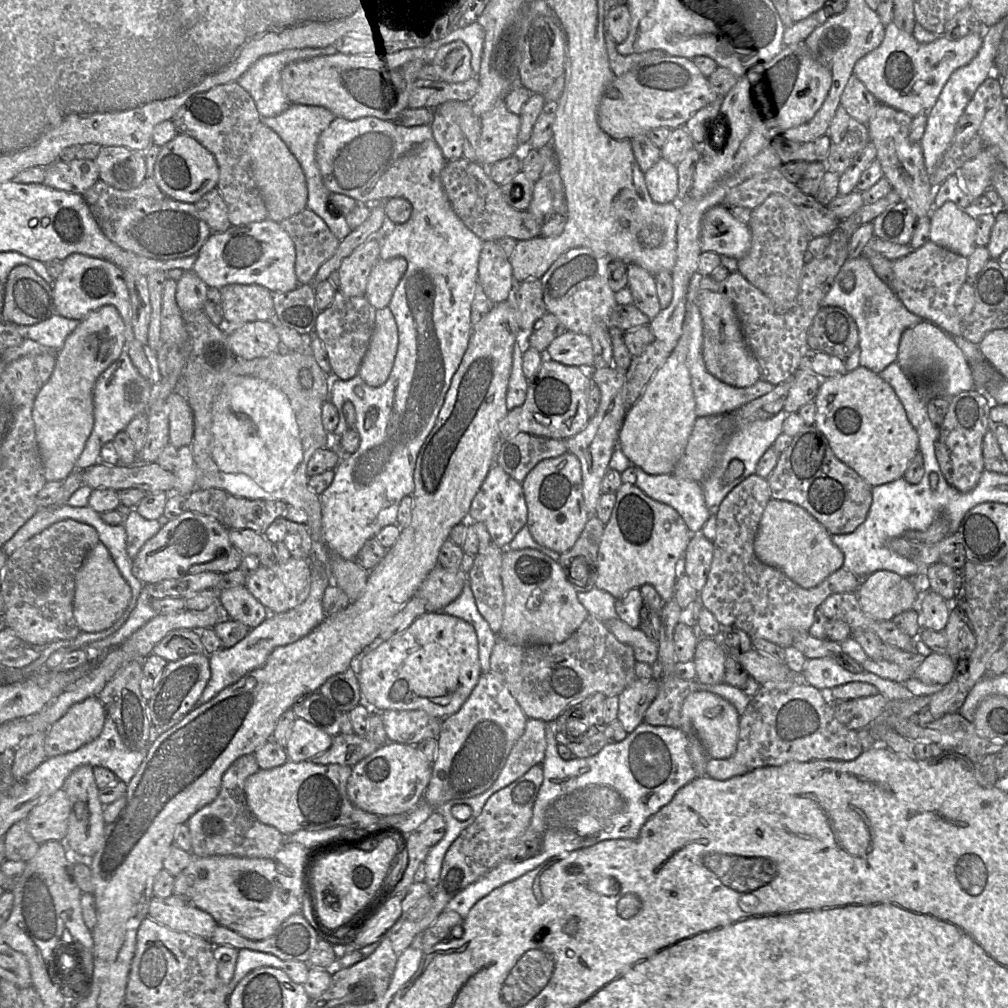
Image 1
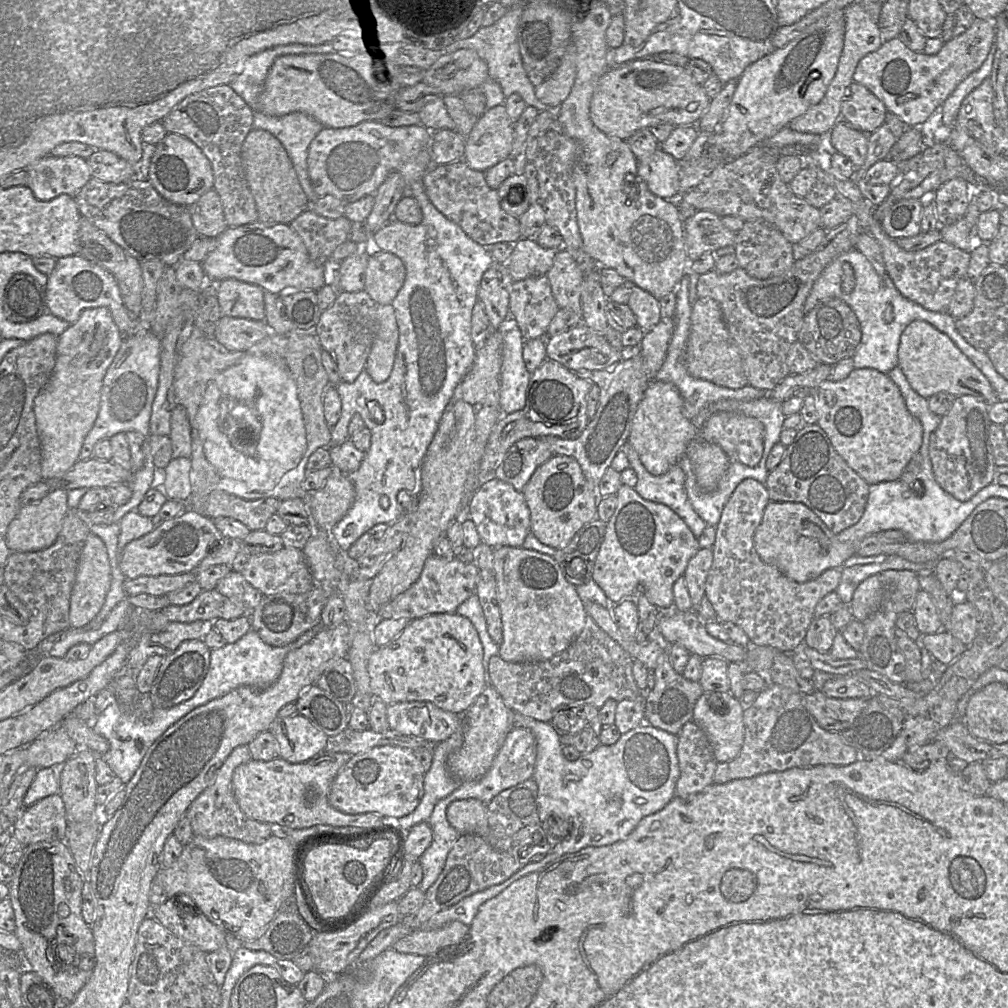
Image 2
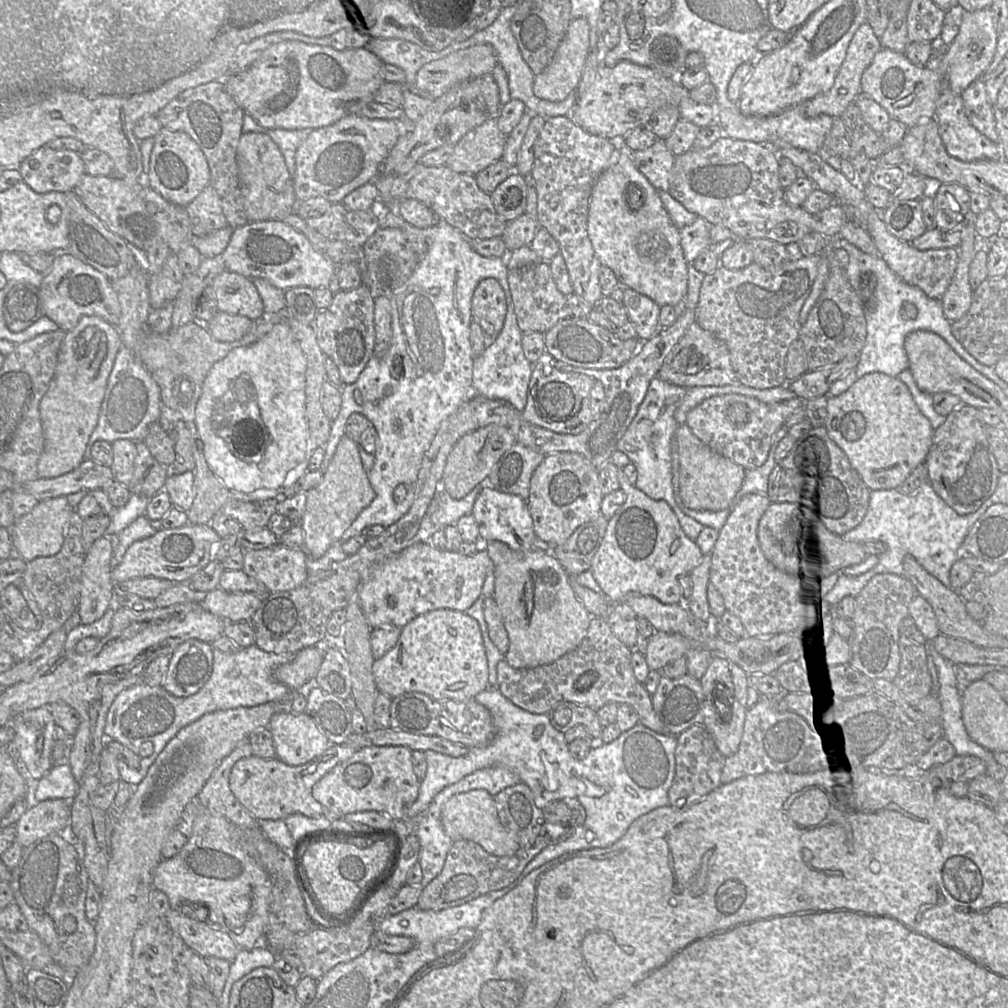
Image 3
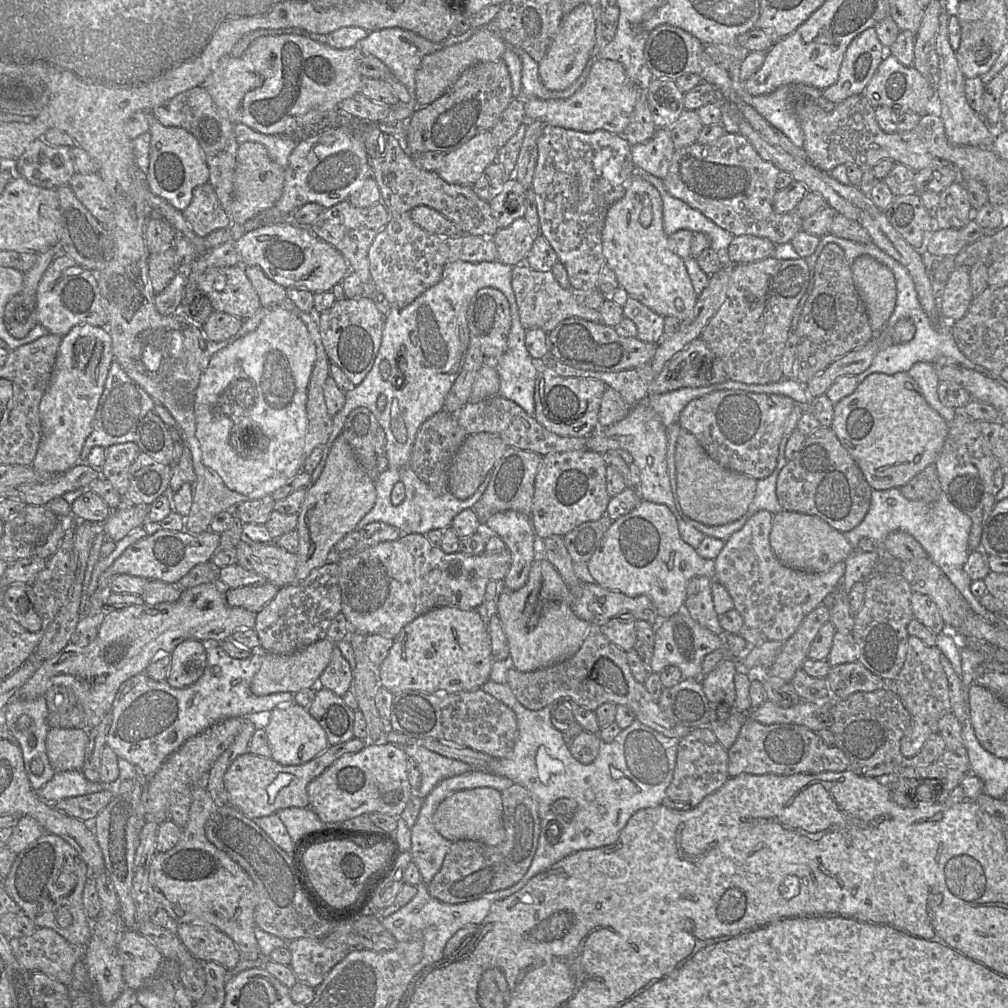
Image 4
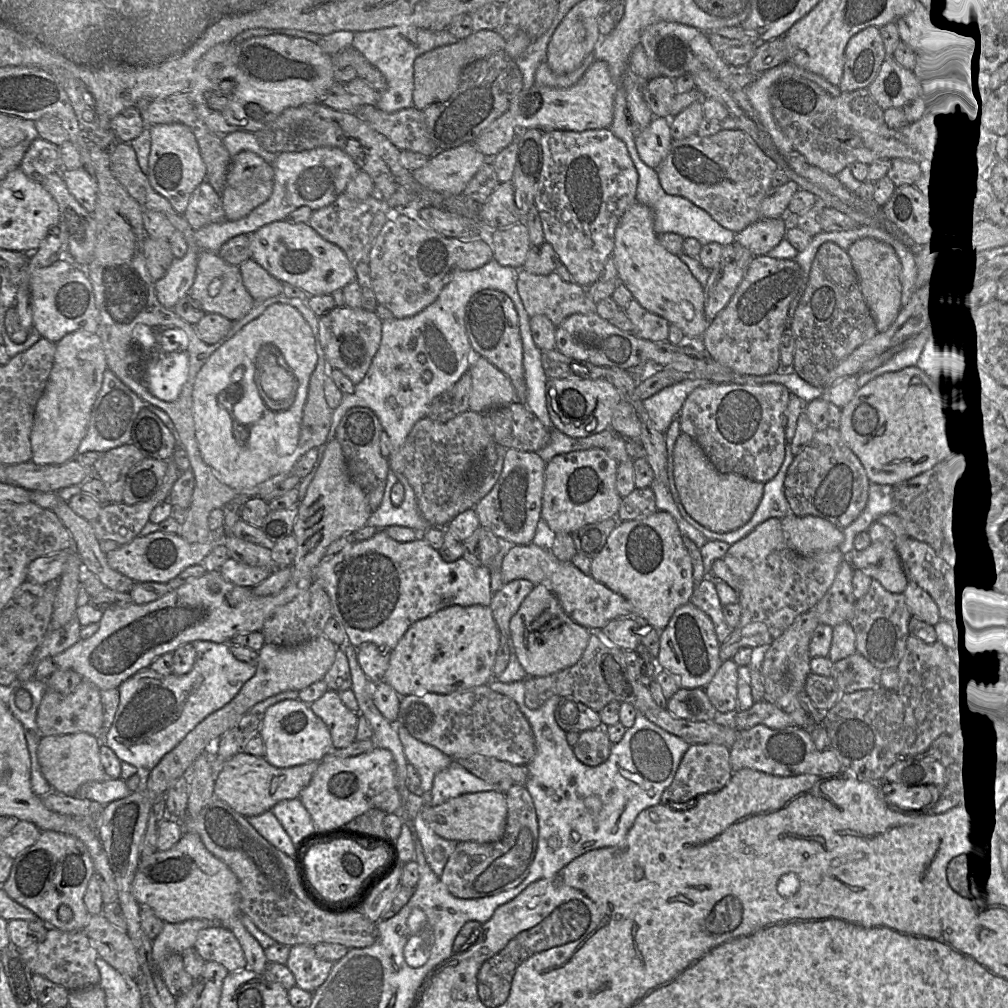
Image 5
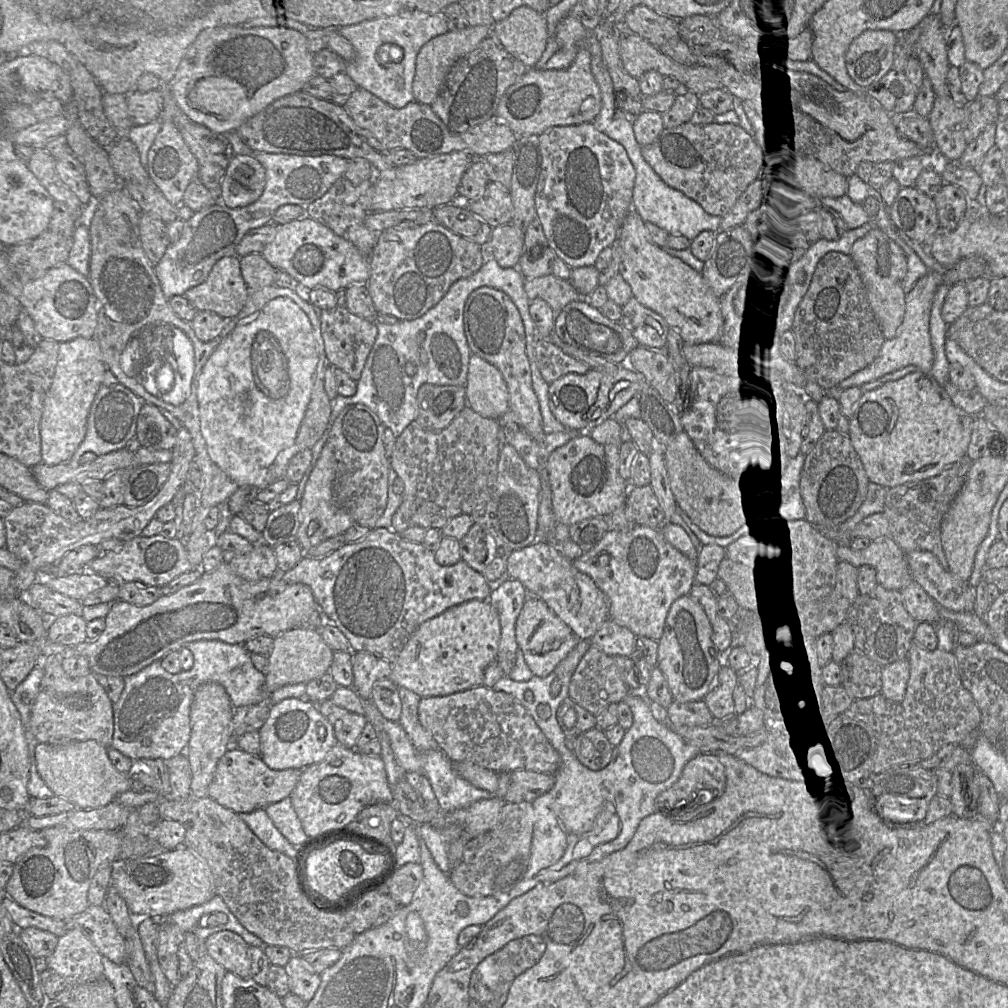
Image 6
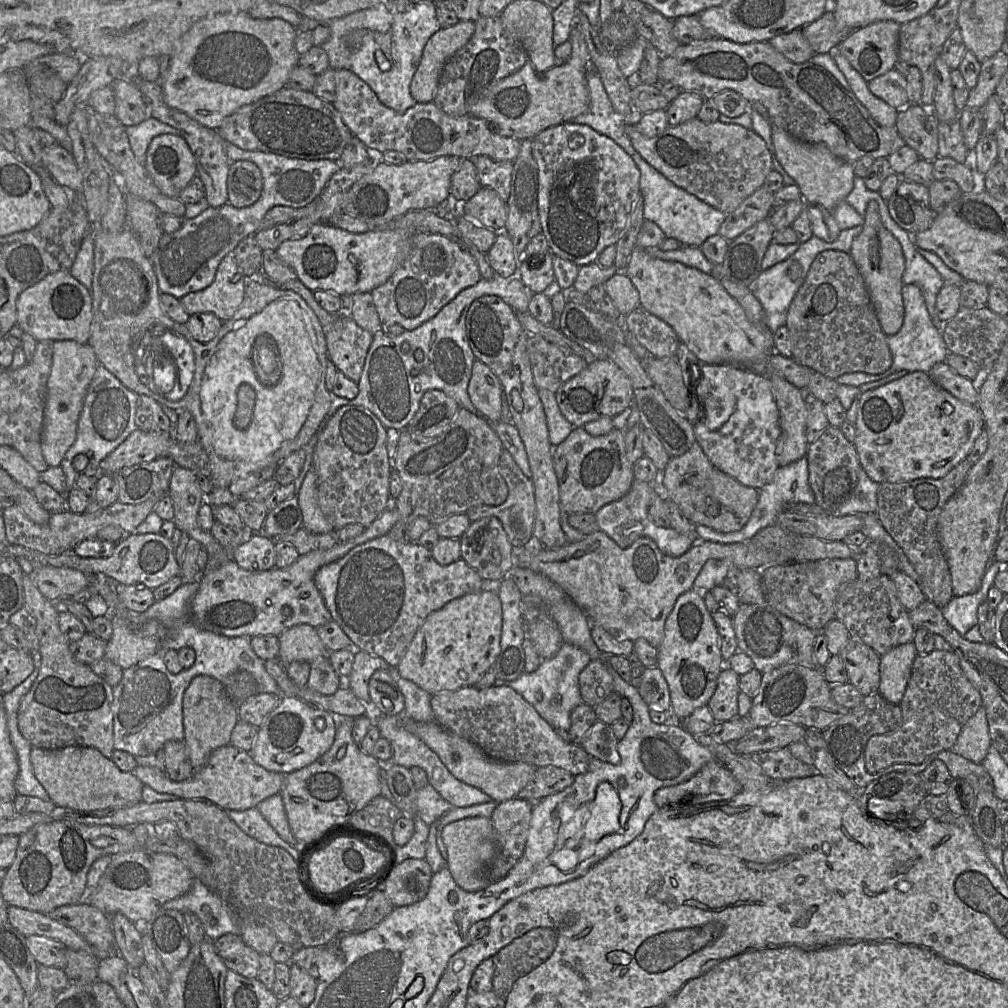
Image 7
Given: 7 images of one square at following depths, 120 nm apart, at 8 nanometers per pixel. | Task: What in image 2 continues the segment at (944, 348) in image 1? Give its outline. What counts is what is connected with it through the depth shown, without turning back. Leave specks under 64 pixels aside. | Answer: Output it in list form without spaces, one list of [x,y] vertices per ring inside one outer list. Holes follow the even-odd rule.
[[[913,321],[904,329],[898,348],[898,367],[913,390],[926,399],[934,394],[949,393],[955,397],[972,395],[987,404],[998,401],[996,392],[982,372],[945,333],[926,321]]]

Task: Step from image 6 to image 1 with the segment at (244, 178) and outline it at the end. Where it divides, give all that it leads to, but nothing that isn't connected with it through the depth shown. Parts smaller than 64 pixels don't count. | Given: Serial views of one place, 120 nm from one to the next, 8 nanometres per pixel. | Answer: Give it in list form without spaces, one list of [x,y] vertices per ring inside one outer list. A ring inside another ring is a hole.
[[[260,122],[251,135],[249,145],[251,172],[267,208],[267,218],[281,222],[307,208],[307,185],[299,162],[282,139]]]

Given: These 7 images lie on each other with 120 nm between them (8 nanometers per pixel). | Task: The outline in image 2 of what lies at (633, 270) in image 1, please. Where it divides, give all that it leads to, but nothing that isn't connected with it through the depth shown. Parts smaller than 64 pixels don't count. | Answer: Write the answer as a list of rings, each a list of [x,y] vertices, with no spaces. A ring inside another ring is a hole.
[[[625,281],[629,293],[628,306],[636,318],[636,326],[643,331],[653,329],[661,321],[659,301],[649,292]]]

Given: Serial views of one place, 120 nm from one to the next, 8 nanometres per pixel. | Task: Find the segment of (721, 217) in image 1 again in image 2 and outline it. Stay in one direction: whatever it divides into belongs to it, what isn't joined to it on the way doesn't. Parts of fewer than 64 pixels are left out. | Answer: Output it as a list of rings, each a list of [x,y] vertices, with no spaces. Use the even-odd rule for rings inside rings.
[[[698,210],[684,222],[685,243],[689,261],[705,252],[735,244],[737,233],[725,227],[721,217],[708,210]]]

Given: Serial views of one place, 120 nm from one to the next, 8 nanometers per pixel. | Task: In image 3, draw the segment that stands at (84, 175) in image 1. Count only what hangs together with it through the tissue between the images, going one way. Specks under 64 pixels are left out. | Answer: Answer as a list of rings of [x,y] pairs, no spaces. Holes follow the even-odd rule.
[[[44,145],[19,166],[22,180],[37,193],[71,192],[86,174],[79,153],[53,150]]]

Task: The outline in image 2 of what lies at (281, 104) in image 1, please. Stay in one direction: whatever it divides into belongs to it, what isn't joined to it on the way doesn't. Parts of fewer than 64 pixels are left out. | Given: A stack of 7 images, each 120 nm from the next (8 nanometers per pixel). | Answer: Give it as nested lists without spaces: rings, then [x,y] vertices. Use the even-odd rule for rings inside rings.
[[[331,43],[320,45],[289,44],[264,50],[250,56],[242,64],[235,78],[228,84],[245,102],[257,110],[257,102],[264,83],[276,58],[285,55],[330,54],[335,50]]]

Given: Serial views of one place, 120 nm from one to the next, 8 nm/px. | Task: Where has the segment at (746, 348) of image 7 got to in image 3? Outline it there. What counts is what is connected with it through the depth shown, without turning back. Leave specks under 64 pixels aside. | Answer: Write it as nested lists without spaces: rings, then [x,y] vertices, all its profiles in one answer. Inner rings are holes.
[[[616,147],[609,167],[594,183],[589,200],[587,233],[601,265],[610,268],[619,285],[647,296],[660,307],[680,308],[687,294],[688,262],[681,246],[680,229],[672,222],[657,189],[634,165],[631,153],[625,147]]]

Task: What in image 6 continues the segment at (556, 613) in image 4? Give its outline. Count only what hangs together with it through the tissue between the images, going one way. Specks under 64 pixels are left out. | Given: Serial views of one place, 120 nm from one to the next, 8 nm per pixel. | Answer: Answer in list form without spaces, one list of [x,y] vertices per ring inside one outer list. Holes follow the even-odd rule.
[[[529,595],[515,624],[516,641],[533,675],[548,676],[579,642],[572,629],[538,597]]]

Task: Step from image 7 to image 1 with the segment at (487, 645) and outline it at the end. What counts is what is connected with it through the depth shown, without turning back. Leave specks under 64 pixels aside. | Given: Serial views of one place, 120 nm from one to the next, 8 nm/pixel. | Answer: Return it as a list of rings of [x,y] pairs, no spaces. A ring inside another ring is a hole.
[[[441,611],[425,612],[405,631],[384,641],[365,656],[357,678],[361,695],[367,699],[374,711],[423,710],[433,717],[444,719],[460,710],[481,674],[478,639],[474,627],[459,617]]]

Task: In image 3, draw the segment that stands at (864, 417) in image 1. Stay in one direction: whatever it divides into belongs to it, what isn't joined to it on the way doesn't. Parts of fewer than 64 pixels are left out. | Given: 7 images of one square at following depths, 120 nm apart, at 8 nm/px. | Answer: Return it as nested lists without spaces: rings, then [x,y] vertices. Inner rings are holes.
[[[881,372],[865,374],[844,393],[828,396],[827,416],[823,426],[871,491],[901,486],[909,474],[925,462],[934,434],[929,419],[917,407],[907,385],[898,377]]]

